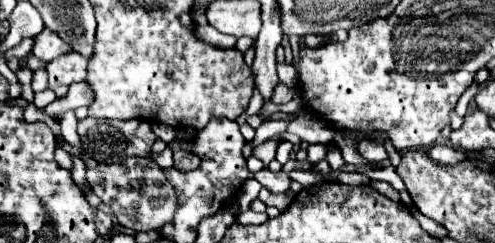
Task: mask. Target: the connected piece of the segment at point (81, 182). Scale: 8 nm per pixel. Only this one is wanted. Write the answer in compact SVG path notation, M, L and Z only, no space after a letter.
M72 158L74 160L74 170L72 170L72 180L74 180L74 184L76 186L80 186L80 190L84 192L84 194L88 194L88 184L86 184L86 166L84 166L84 162L80 160L80 158Z

